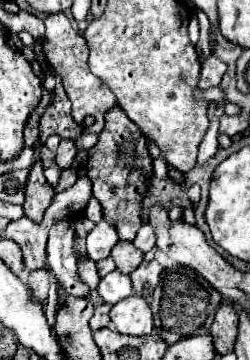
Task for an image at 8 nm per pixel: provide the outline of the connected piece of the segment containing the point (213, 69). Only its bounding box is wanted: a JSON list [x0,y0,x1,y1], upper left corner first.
[198,54,226,90]

